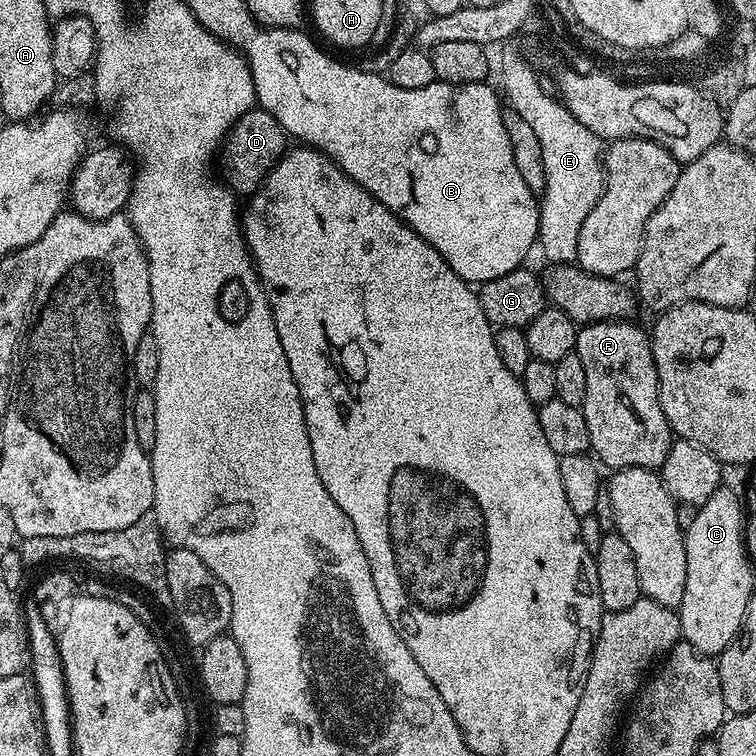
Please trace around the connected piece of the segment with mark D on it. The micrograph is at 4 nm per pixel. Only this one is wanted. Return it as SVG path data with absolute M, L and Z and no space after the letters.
M252 107L249 112L238 117L224 138L222 160L224 156L225 177L223 176L223 179L227 187L241 197L242 195L244 198L251 197L259 190L264 179L272 173L273 166L284 157L284 153L289 151L289 148L290 137L278 122L278 118L274 118L274 114L270 114L265 108Z

